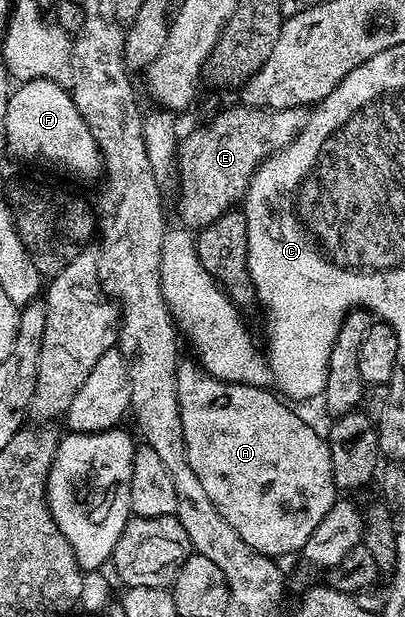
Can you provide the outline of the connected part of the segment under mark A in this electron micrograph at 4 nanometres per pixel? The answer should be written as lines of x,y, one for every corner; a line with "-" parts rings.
181,362
177,366
176,388
180,394
180,416
184,426
184,440
188,443
188,460
190,469
194,469
194,477
198,477
198,481
202,483
202,489
206,489
206,497
210,497
214,509
218,509
218,513
228,522
230,529
234,529
234,533
238,533
238,537
242,537
242,541
246,541
246,545
250,545
250,549
254,549
259,555
269,557
281,557
280,555
288,555
291,551
303,552
310,533
314,533
314,529
318,529
318,521
322,521
322,517
326,517
326,513
338,498
338,488
336,482
332,480
330,449
325,436
321,432
319,435
310,424
304,423
303,417
295,415
287,407
289,404
283,398
273,394
271,390
252,387
249,383
227,383
221,379
215,379
213,375
205,372
199,362
191,362

